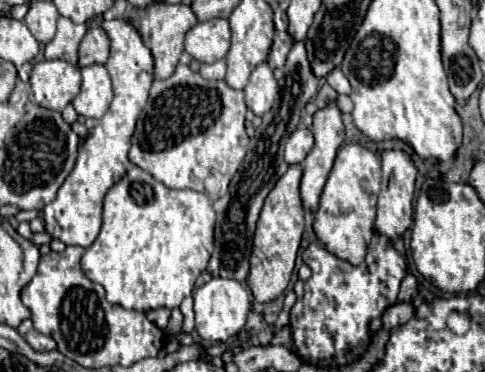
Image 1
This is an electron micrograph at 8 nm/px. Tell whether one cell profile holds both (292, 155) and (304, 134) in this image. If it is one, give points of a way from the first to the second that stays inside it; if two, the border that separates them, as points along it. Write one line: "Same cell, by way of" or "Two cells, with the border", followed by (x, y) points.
Same cell, by way of (298, 146)

